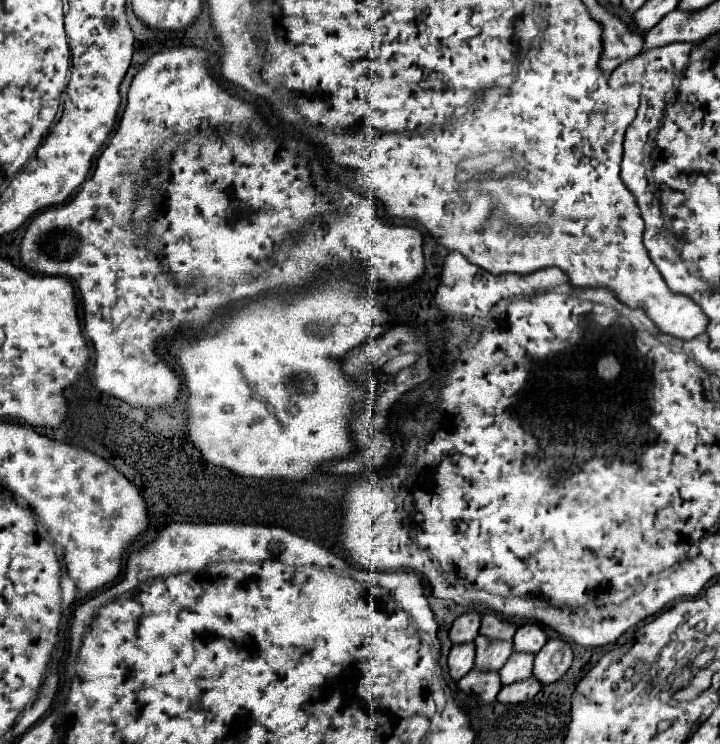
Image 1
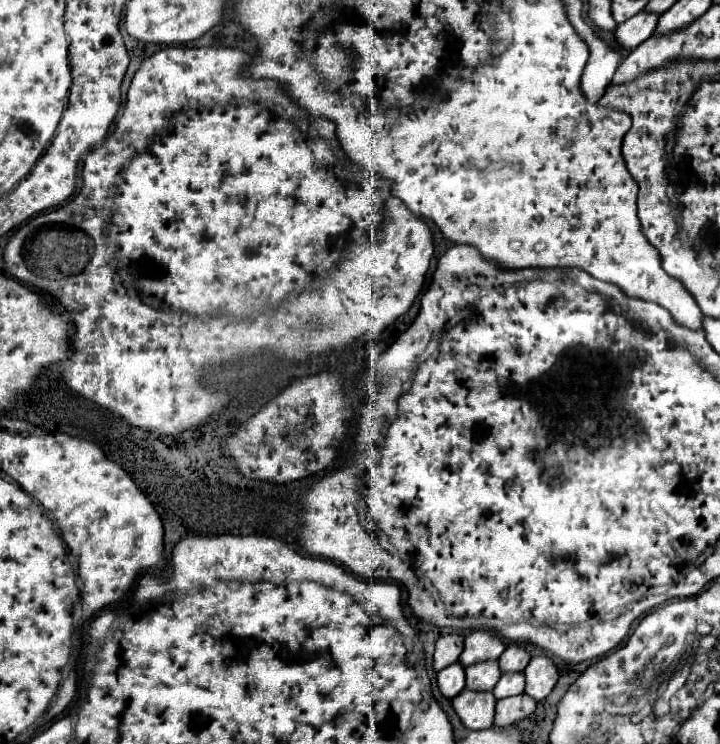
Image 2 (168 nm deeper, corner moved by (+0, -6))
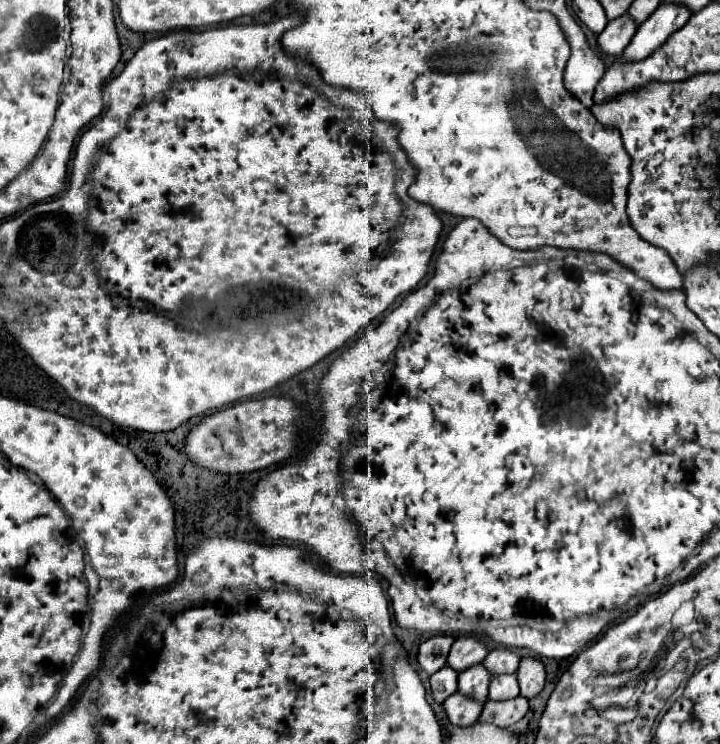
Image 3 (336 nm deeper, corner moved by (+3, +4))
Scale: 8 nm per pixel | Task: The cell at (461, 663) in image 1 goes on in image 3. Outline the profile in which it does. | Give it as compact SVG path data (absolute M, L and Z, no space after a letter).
M448 664L442 666L436 674L430 676L430 688L432 688L432 696L436 698L436 702L444 702L458 688L458 672L450 668Z

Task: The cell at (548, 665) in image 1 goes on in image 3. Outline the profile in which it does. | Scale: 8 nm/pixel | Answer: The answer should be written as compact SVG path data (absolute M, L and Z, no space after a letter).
M532 656L522 658L516 674L518 674L518 684L520 684L522 696L526 696L530 700L542 692L544 682L546 682L546 668L540 658L532 658Z

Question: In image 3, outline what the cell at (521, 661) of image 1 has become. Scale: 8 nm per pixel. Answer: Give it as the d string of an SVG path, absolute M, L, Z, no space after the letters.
M498 674L490 680L490 700L508 700L518 696L518 678L516 674Z

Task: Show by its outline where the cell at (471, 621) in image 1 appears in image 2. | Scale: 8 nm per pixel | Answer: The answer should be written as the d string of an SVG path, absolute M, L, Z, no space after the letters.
M449 634L449 636L439 638L435 644L435 654L433 654L433 670L439 672L439 670L455 664L461 650L463 650L463 636Z

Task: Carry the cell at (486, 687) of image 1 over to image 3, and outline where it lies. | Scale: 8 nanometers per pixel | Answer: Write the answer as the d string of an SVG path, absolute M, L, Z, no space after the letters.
M454 692L444 702L448 720L456 726L470 726L470 724L478 722L482 708L484 708L482 700L468 700L468 696L462 696L460 692Z

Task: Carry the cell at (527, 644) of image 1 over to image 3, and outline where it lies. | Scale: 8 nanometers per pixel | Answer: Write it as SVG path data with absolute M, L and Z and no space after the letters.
M504 646L494 648L486 658L484 658L484 666L490 668L492 674L508 674L508 672L516 672L518 670L518 662L520 656Z

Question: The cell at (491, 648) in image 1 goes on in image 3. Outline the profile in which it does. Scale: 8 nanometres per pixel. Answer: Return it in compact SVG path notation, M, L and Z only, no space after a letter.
M474 664L474 666L466 668L466 672L460 672L460 676L458 676L458 692L466 694L470 698L486 700L488 698L490 678L492 678L492 674L486 670L484 664Z

